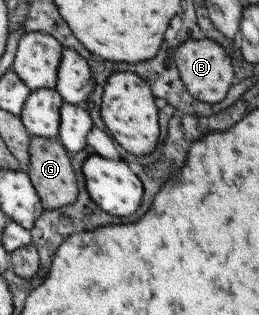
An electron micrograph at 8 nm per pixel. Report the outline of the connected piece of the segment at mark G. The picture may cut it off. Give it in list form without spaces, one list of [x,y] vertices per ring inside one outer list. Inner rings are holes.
[[[31,137],[30,163],[25,167],[31,183],[39,194],[41,210],[54,210],[71,205],[77,201],[79,195],[79,184],[73,170],[73,164],[68,150],[59,141],[58,137],[44,138]]]

